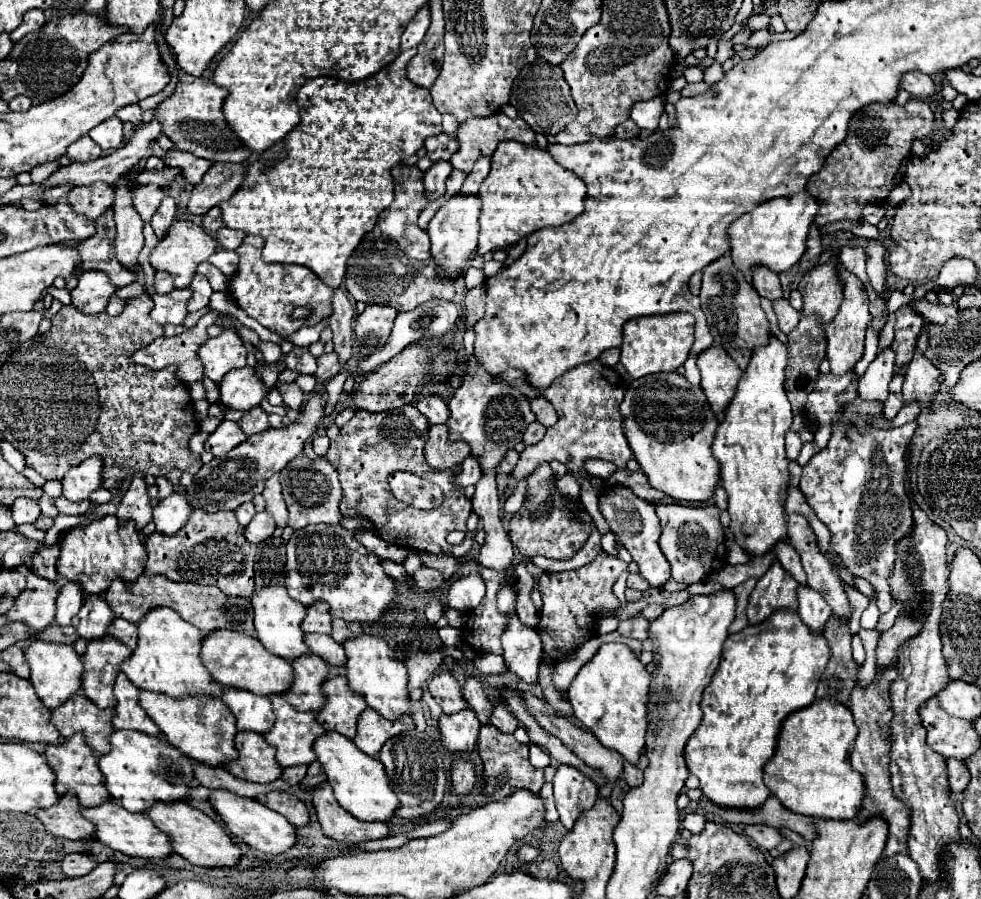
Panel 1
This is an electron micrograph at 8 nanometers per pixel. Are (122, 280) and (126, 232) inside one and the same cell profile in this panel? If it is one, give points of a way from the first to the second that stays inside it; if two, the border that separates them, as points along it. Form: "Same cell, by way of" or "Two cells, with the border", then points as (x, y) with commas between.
Two cells, with the border (112, 208), (116, 225), (116, 237), (114, 240), (116, 258), (121, 265), (124, 265), (131, 271), (139, 272)

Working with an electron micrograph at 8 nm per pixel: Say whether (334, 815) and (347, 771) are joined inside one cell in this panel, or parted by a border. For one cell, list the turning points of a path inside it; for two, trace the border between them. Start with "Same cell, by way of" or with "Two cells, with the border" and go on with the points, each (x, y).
Two cells, with the border (327, 781), (332, 787), (339, 805), (345, 811), (354, 815), (359, 821), (371, 823), (387, 822)

